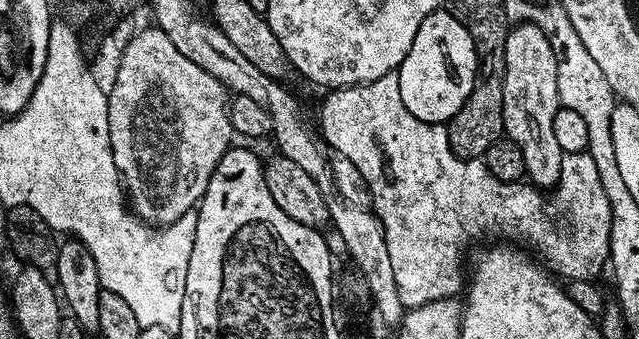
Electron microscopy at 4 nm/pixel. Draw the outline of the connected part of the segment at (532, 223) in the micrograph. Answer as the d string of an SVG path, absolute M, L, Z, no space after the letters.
M389 72L384 78L376 78L367 84L335 88L327 91L325 96L321 139L348 158L364 178L374 212L386 231L392 278L403 309L457 297L464 288L462 251L466 243L476 239L481 232L507 236L510 242L521 242L551 275L566 282L594 280L602 270L605 271L611 248L611 203L605 197L600 172L589 152L563 153L561 178L545 200L542 197L545 195L529 182L500 182L500 178L492 178L481 159L461 160L450 149L446 124L420 122L420 118L408 114L408 106L404 106L404 98L400 98L397 72Z

